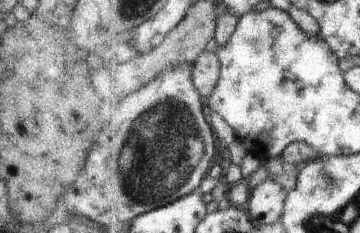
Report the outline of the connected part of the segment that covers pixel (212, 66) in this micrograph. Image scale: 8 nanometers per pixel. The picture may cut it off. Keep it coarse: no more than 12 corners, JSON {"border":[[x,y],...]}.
{"border":[[220,52],[202,53],[193,67],[195,84],[209,100],[221,83]]}

